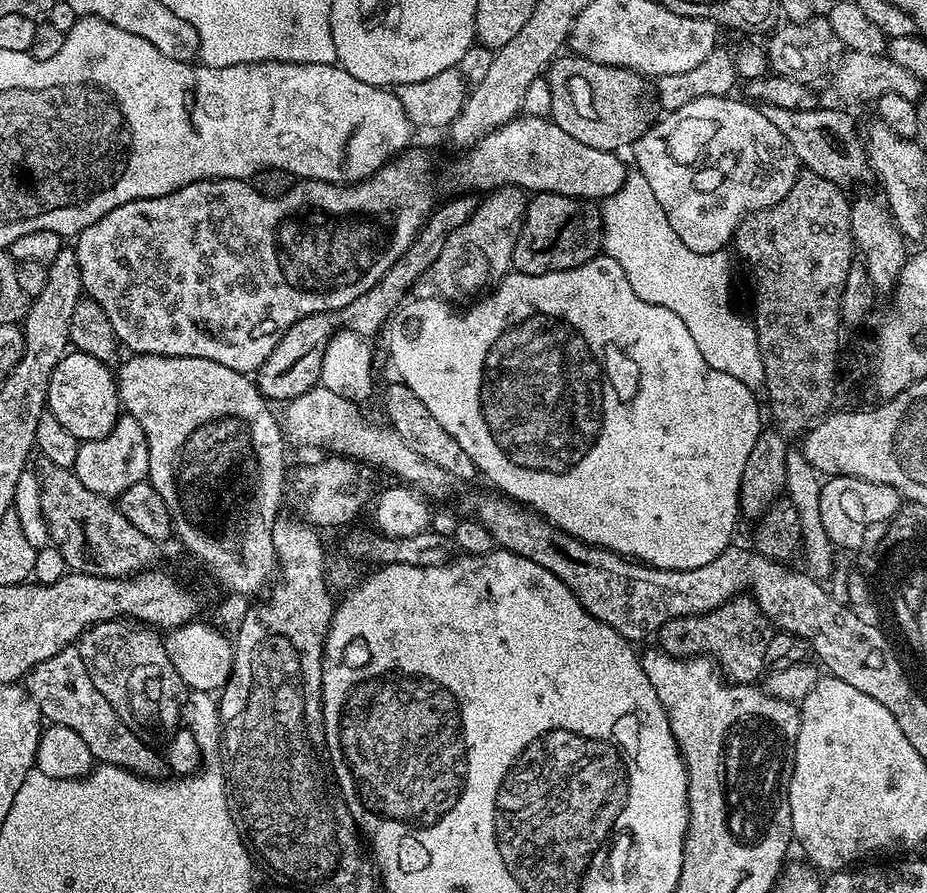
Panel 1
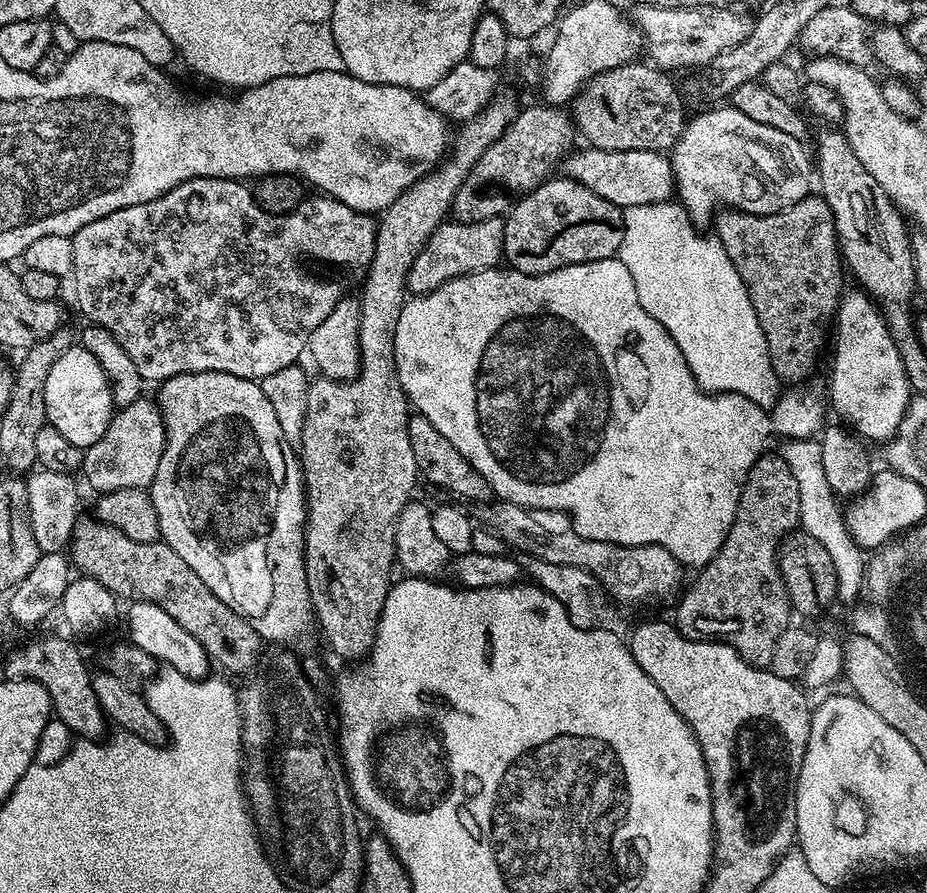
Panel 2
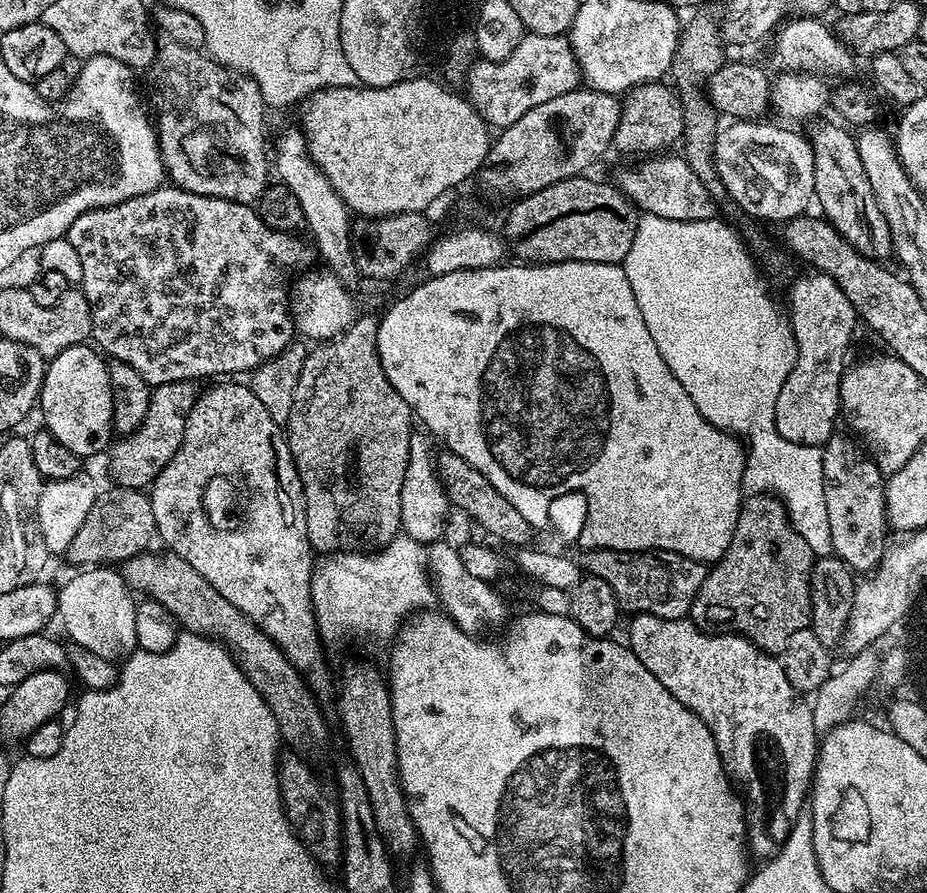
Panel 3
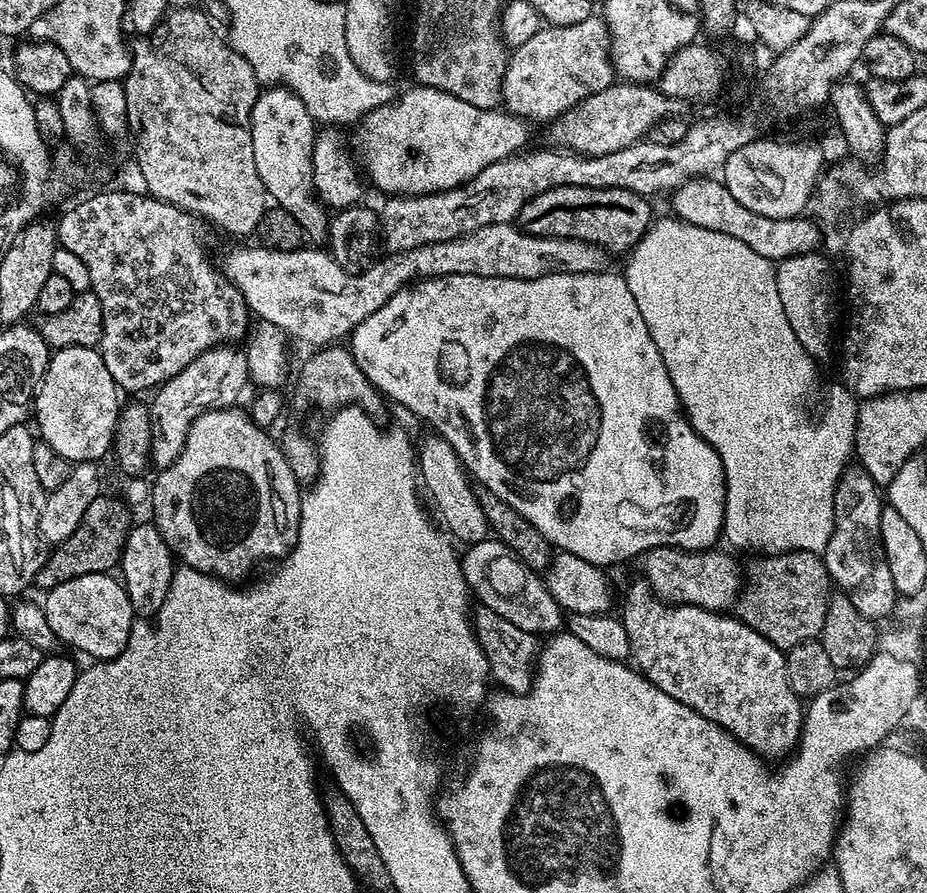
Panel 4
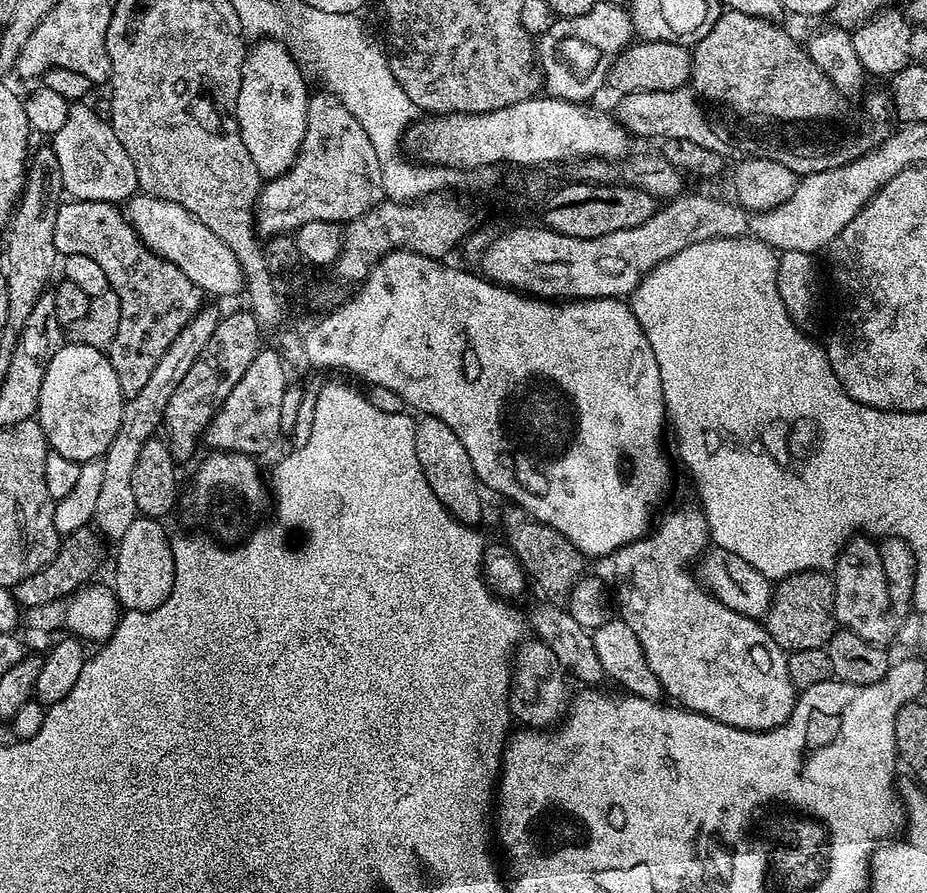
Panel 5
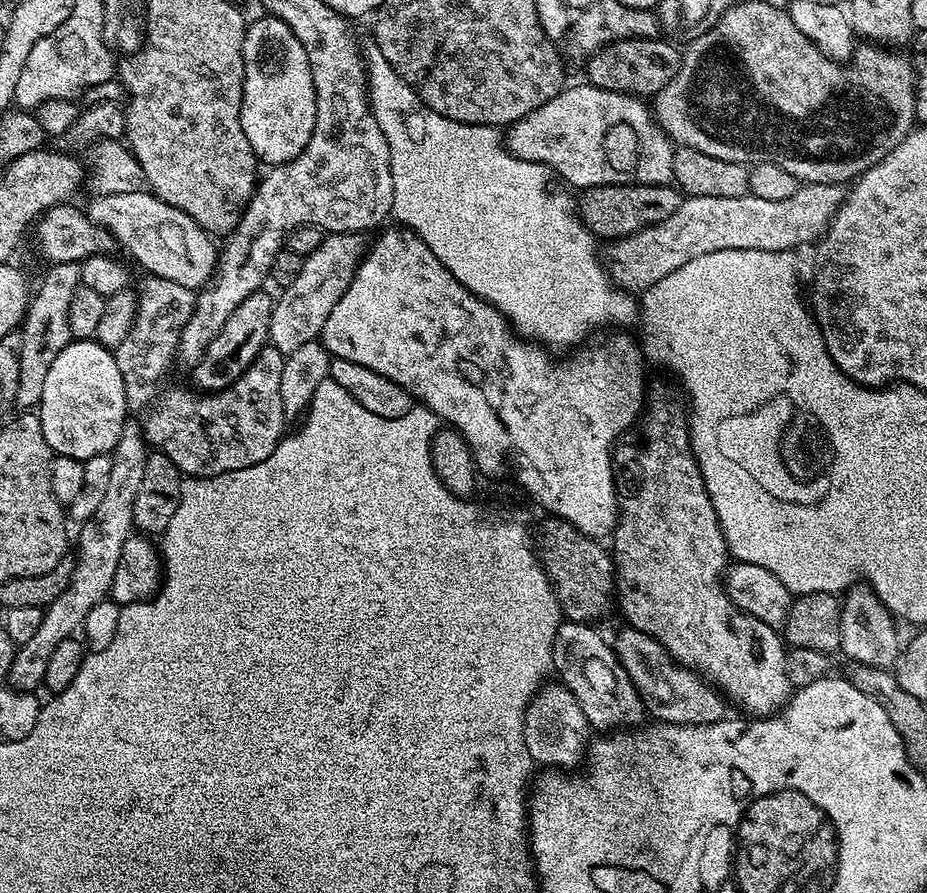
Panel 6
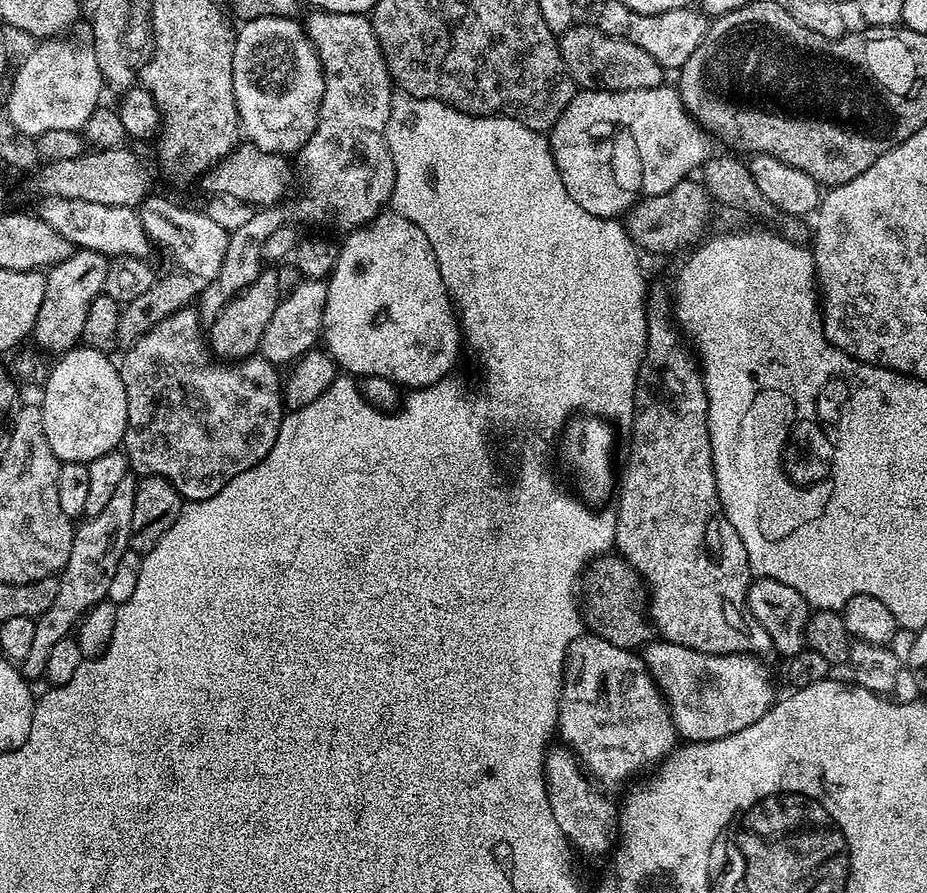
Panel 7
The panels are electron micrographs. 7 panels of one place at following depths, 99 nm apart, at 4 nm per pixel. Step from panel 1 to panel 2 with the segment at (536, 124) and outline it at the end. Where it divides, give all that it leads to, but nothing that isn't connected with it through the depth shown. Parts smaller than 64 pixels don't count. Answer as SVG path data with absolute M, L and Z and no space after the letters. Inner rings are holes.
M591 146L573 151L563 161L562 172L567 179L577 180L586 190L594 190L598 198L614 202L620 209L643 204L663 204L674 196L676 179L672 176L672 161L663 151L602 150Z

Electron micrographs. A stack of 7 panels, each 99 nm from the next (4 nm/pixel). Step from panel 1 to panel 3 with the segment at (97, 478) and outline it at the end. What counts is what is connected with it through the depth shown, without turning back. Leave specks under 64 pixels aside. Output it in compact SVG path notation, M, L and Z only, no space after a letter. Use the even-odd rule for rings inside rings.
M190 380L166 382L153 387L150 398L150 410L138 426L128 436L121 436L111 445L112 457L108 460L108 468L117 485L121 488L147 489L158 478L158 474L178 454L178 446L182 446L182 438L190 410L198 395L197 385Z

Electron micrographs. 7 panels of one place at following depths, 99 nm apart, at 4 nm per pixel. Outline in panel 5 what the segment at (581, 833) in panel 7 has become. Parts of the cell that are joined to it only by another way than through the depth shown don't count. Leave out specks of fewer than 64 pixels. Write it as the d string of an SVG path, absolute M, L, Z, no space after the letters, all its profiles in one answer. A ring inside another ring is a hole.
M528 638L517 647L512 666L512 684L508 688L508 711L517 725L528 730L548 730L570 707L570 691L564 681L566 669L560 665L552 648L538 639Z

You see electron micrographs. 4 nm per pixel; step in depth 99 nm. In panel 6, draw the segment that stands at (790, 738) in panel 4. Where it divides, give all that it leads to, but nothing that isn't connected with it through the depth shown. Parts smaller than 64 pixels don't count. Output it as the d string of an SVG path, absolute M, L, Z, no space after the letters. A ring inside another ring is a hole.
M656 380L653 384L651 381L647 385L646 403L642 409L642 419L638 424L638 429L640 428L640 449L635 452L632 448L617 447L614 452L614 464L616 467L614 480L618 485L618 515L616 527L610 536L610 541L612 540L612 544L610 543L610 555L614 565L614 596L618 601L618 608L620 604L621 614L628 619L625 621L631 627L650 634L653 639L657 640L664 647L664 651L668 653L669 657L679 667L688 668L691 672L695 672L703 677L713 688L723 693L731 703L733 700L742 711L749 712L749 717L763 718L765 716L775 716L788 703L794 692L790 678L786 678L786 658L788 657L786 644L782 639L781 633L775 627L763 624L760 620L756 620L754 617L748 616L747 613L737 609L725 591L725 581L722 577L730 564L728 543L720 529L718 514L714 510L712 499L706 494L706 486L700 473L700 467L692 453L692 443L688 437L688 412L686 411L685 401L681 399L681 389L675 383L672 384L667 384L664 380Z

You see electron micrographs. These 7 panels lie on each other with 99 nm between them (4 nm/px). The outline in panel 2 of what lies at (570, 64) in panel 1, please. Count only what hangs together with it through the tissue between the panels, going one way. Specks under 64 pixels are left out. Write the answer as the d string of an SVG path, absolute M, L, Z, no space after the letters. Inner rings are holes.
M635 60L593 76L578 92L570 106L570 115L579 135L591 147L602 150L667 151L684 130L686 115L680 94L669 73L656 65Z

